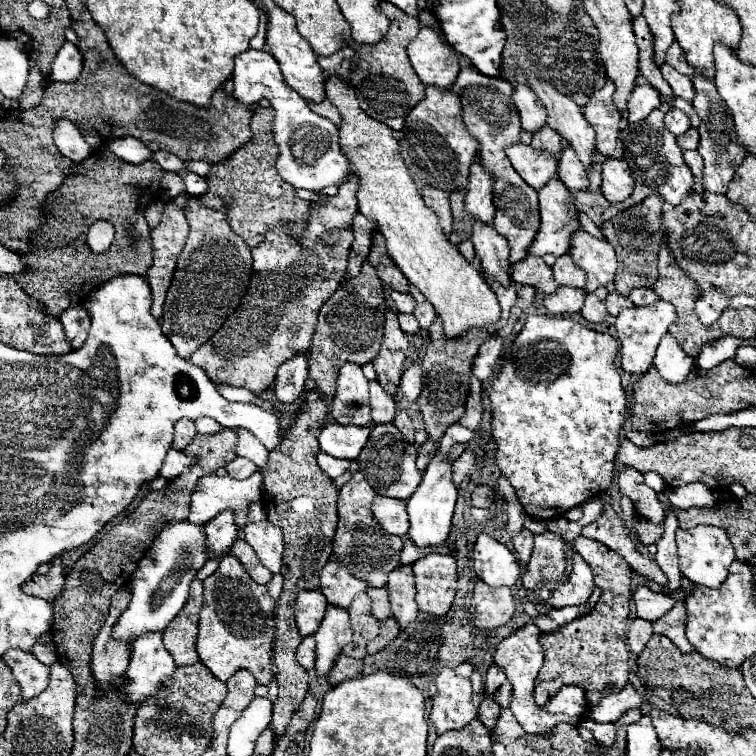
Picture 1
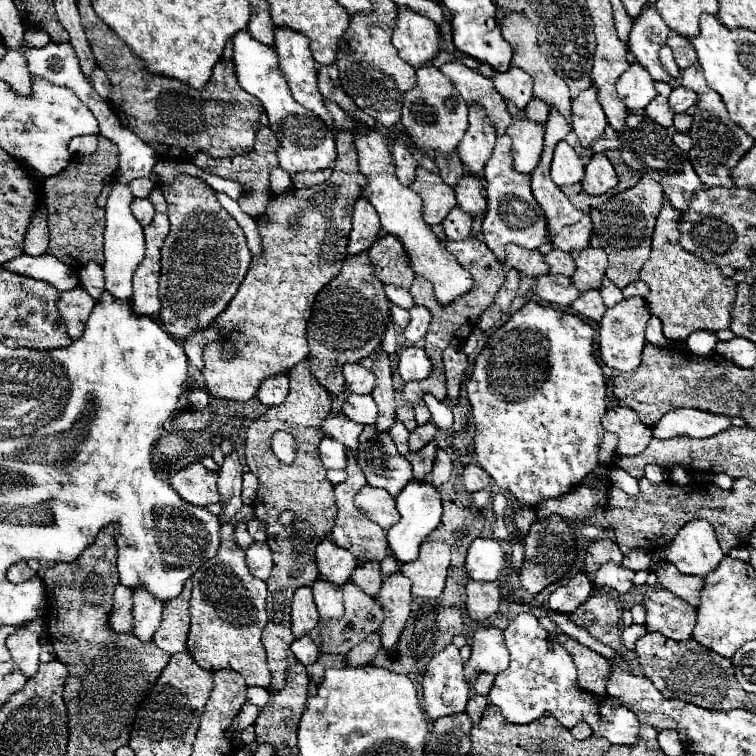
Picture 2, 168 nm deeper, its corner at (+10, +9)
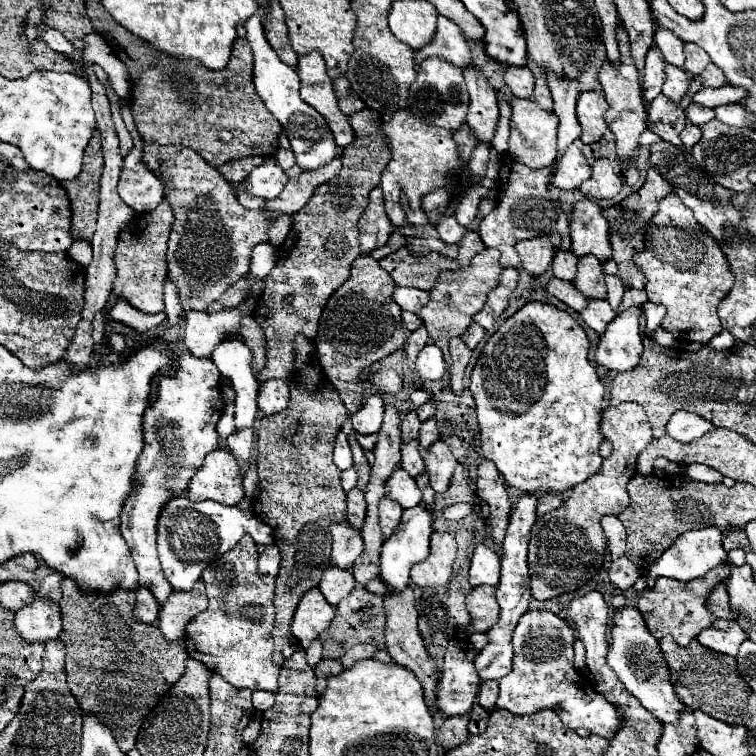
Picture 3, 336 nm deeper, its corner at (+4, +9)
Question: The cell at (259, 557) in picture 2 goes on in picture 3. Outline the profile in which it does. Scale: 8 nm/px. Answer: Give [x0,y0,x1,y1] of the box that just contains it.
[258,545,280,577]

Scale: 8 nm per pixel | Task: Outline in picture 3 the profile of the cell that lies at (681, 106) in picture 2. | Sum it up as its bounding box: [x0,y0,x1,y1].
[692,85,748,107]

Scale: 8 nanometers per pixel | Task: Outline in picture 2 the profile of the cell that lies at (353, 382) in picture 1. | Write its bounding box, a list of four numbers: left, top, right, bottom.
[340,363,376,393]

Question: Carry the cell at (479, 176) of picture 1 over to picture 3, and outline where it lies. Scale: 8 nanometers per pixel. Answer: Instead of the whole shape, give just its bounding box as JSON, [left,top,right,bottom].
[464,67,498,143]

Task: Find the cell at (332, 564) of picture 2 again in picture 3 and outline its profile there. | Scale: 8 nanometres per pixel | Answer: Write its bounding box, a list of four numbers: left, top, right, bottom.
[330,523,364,569]

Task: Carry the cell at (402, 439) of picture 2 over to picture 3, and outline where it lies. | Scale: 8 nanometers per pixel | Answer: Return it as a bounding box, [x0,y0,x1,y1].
[402,441,426,479]

